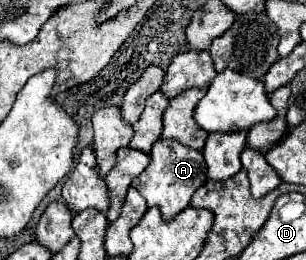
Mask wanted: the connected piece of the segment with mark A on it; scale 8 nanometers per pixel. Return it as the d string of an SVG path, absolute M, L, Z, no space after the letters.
M158 140L150 152L150 158L148 168L134 178L132 186L142 192L148 206L158 206L164 220L170 220L190 206L192 194L206 182L206 162L200 150L188 148L178 140Z

